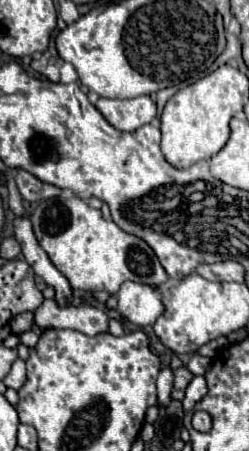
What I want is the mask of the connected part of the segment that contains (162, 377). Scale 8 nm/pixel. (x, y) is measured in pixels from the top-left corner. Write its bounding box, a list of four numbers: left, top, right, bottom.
[156,367,172,407]

